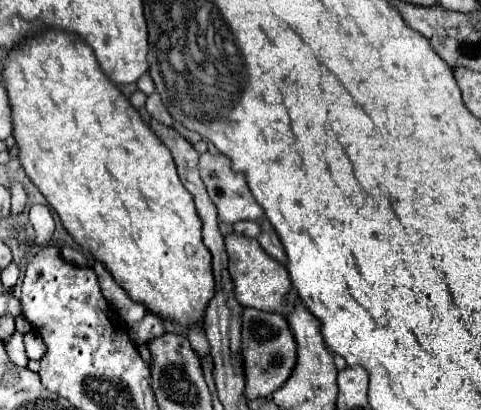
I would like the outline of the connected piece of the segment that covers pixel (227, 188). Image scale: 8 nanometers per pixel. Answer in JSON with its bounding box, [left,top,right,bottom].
[199,152,265,224]

